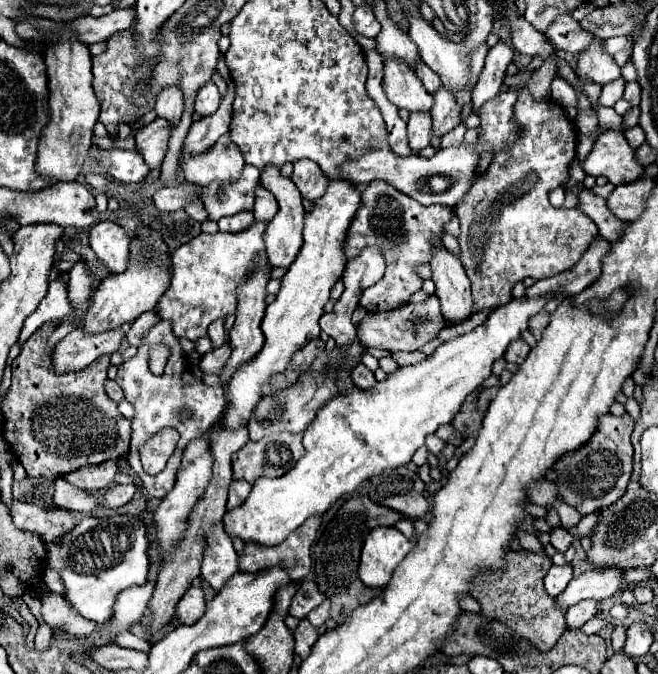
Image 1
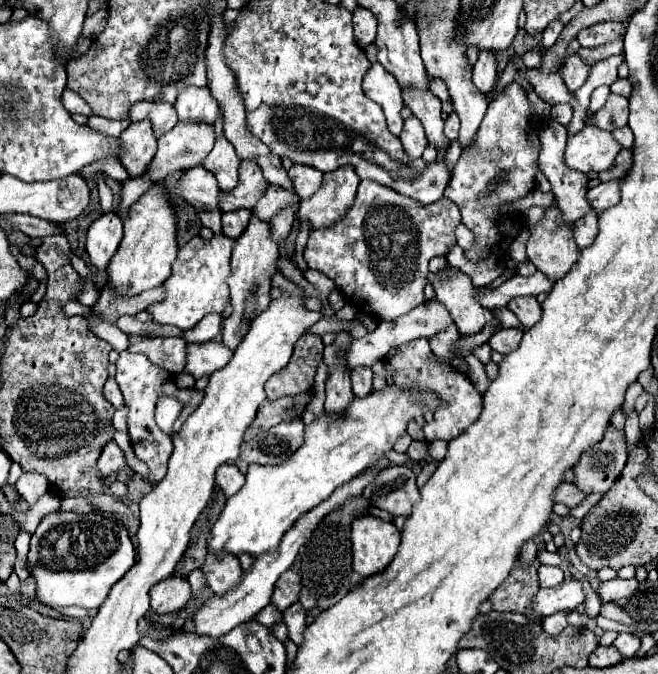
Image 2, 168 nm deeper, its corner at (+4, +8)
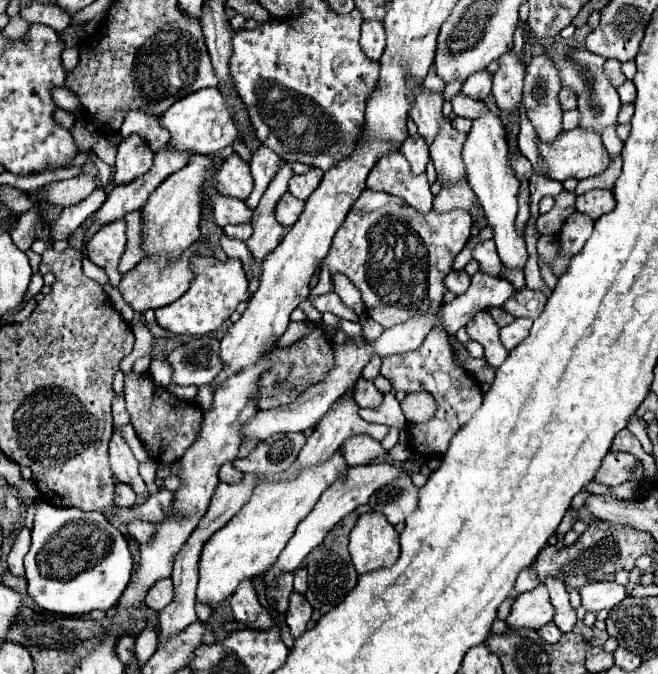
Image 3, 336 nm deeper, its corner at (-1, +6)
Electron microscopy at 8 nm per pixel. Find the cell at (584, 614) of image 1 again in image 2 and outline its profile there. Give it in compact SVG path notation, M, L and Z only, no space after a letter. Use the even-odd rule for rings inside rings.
M556 613L556 615L544 617L544 621L542 621L542 629L546 635L558 635L566 625L568 625L566 613Z

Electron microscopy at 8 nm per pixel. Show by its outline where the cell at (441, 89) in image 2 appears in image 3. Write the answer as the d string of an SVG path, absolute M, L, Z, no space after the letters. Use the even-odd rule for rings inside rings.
M457 93L455 97L451 97L451 105L453 105L453 111L455 115L461 115L461 117L469 117L469 119L475 119L479 117L479 113L483 113L483 103L471 99L471 97L465 97L463 93Z

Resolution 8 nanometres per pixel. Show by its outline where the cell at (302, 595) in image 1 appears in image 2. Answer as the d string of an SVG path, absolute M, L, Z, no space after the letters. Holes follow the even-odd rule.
M286 571L278 577L278 583L274 585L272 605L278 611L284 611L298 601L298 593L300 593L300 575L294 571Z

